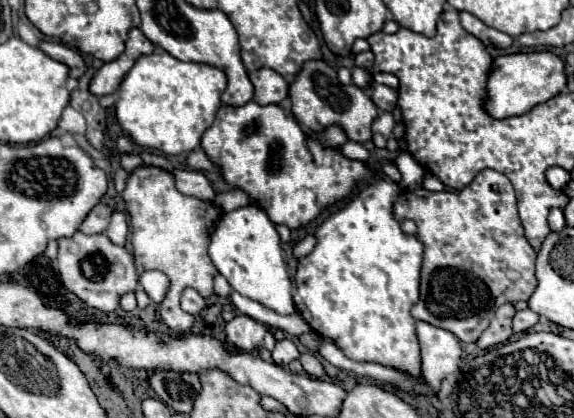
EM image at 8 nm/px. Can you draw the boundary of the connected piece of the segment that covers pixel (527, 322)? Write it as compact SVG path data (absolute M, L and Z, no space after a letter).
M521 310L513 318L513 332L529 332L539 322L539 316L533 310Z

